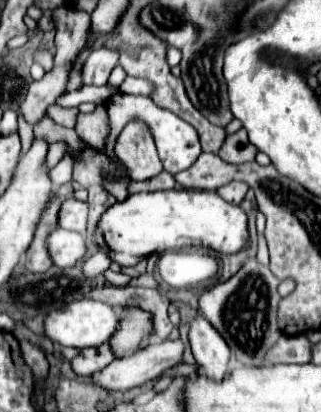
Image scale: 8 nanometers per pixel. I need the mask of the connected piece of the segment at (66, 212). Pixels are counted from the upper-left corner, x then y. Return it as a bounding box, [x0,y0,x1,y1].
[58,199,88,231]

